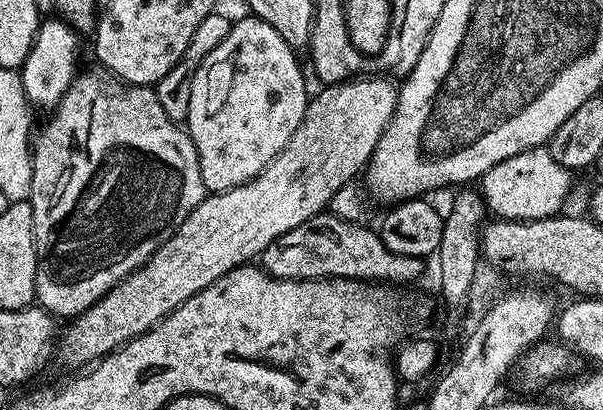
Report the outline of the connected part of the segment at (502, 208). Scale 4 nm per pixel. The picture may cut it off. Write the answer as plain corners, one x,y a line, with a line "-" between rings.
544,146
510,156
502,164
486,171
479,179
479,193
489,215
510,222
536,222
540,218
555,218
561,213
564,201
572,188
573,171
567,170

